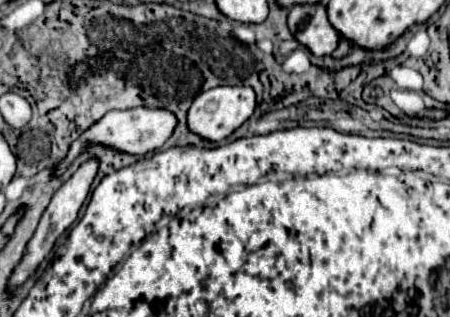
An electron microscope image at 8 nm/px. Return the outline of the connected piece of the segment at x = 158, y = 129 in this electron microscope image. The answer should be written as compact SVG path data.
M139 106L139 108L131 108L131 110L113 110L113 112L107 112L101 120L97 120L93 126L89 126L69 146L69 152L65 154L65 158L59 160L53 166L53 176L61 176L71 166L71 162L89 148L89 144L101 144L101 146L117 150L117 152L143 156L147 152L153 152L153 150L161 148L165 144L165 140L173 134L175 126L177 126L177 118L169 110L163 110L163 108L145 108L145 106Z

